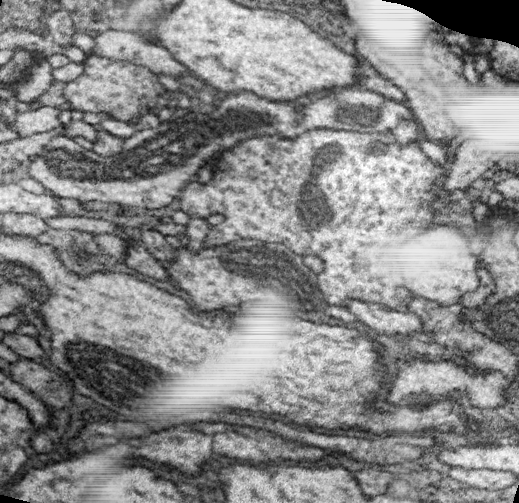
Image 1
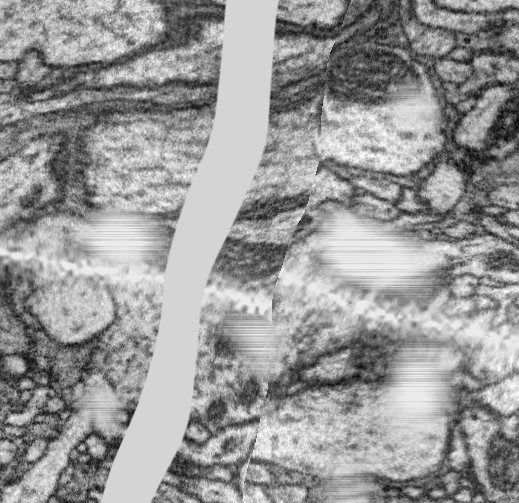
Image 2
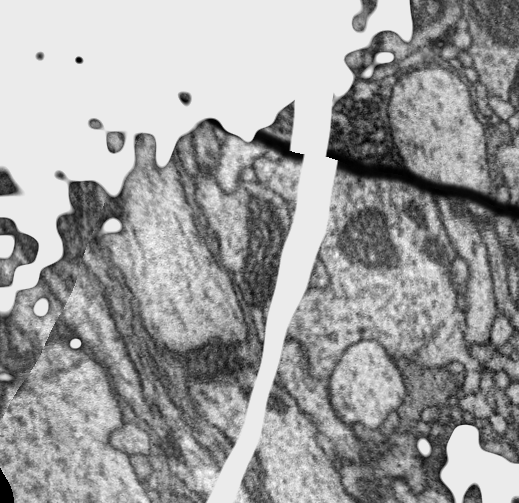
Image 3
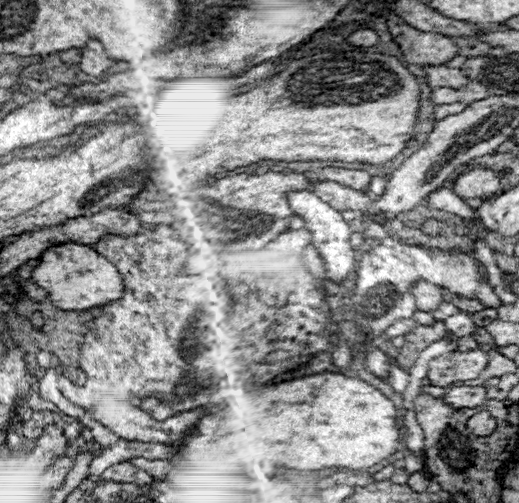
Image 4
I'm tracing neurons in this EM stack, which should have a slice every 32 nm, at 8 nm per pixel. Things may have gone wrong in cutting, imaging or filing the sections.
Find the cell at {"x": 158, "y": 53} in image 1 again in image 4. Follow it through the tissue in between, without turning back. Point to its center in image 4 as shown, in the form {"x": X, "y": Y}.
{"x": 467, "y": 397}

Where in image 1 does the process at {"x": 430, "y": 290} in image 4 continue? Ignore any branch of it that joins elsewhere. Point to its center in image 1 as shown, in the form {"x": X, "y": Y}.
{"x": 105, "y": 143}

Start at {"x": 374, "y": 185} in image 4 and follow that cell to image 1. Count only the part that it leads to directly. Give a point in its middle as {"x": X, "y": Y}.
{"x": 114, "y": 245}

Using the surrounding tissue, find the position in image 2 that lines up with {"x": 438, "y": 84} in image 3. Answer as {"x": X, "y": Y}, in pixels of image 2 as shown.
{"x": 416, "y": 453}

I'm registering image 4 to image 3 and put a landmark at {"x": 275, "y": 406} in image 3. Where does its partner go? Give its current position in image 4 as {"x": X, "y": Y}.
{"x": 88, "y": 196}

